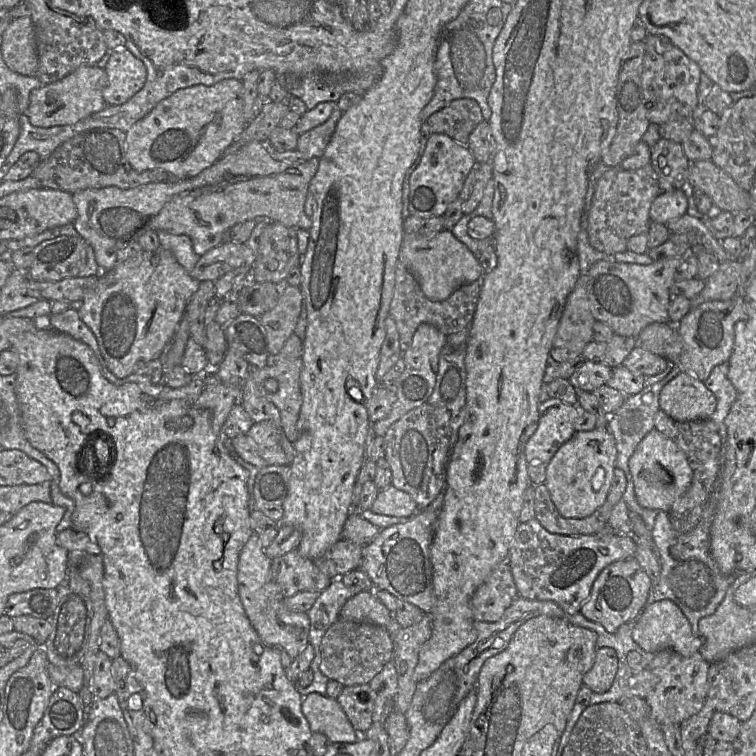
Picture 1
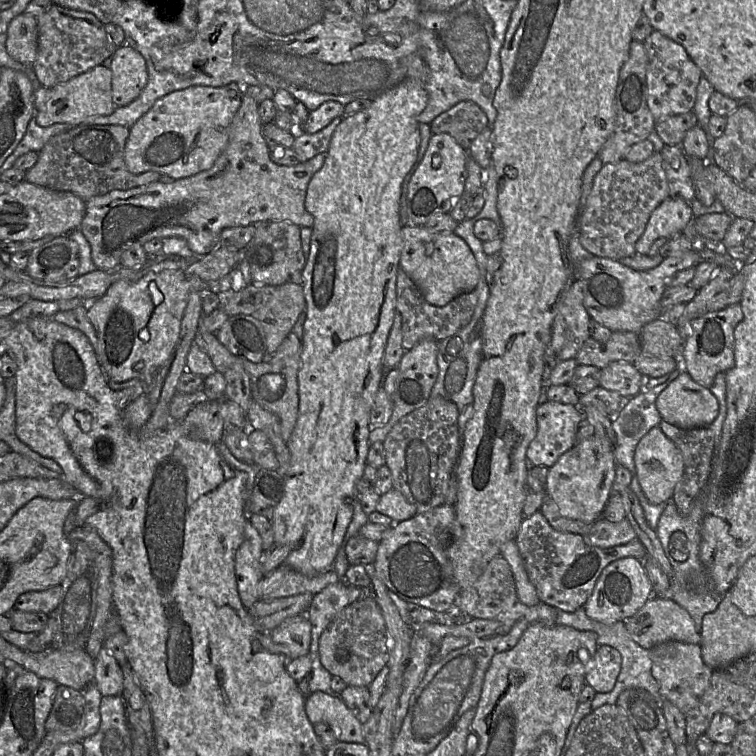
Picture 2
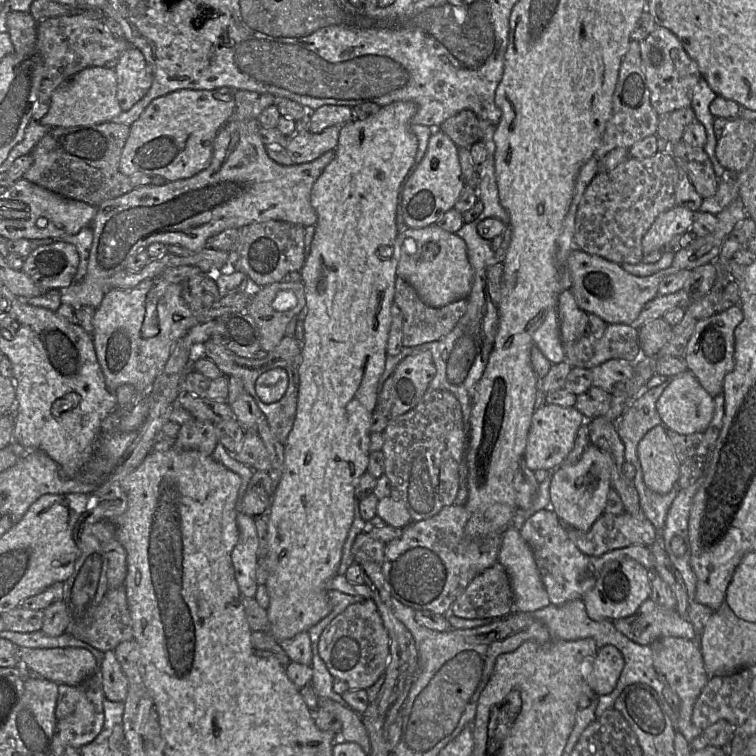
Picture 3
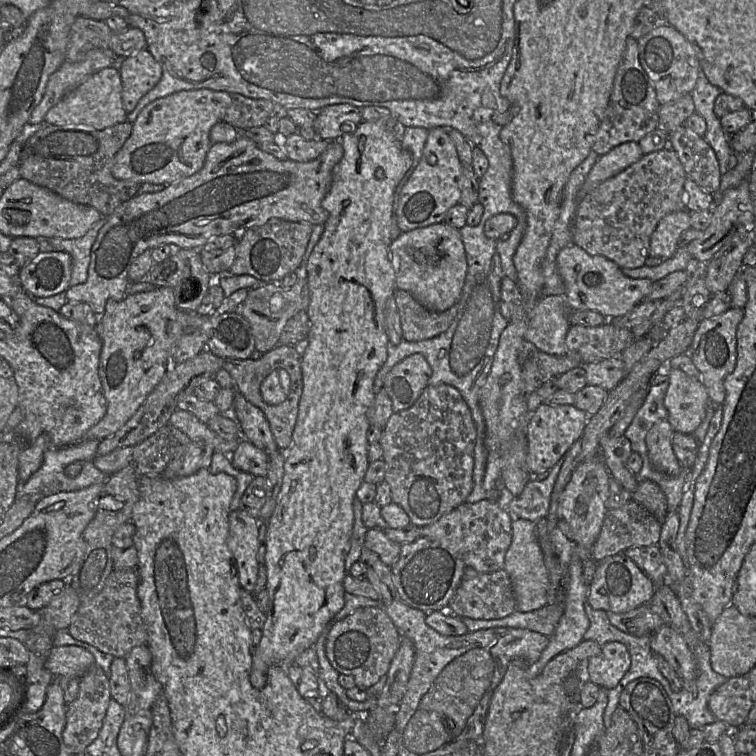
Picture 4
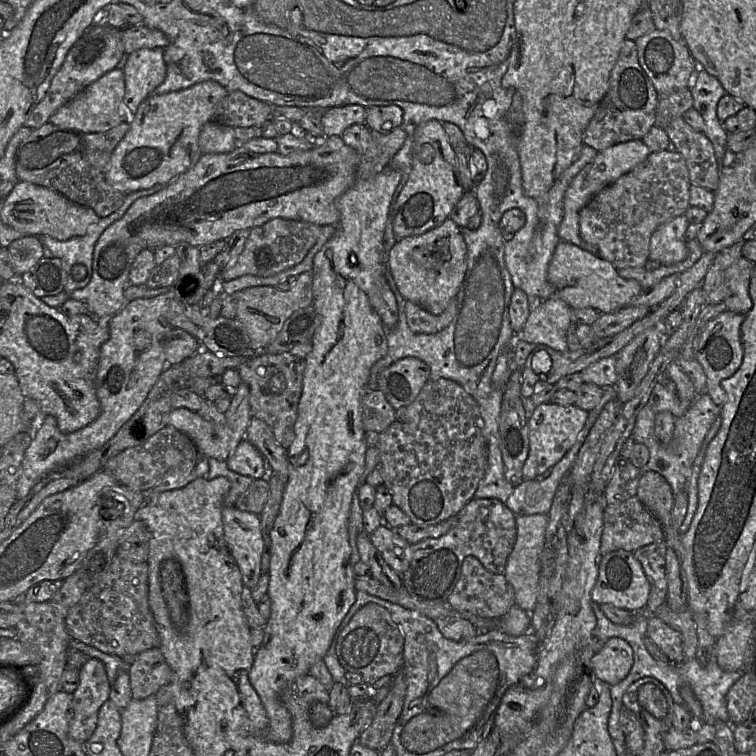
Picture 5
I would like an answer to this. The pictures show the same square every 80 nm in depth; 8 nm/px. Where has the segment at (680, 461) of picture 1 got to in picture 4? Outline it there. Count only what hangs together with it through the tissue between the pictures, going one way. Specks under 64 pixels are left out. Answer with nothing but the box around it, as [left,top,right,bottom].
[645,419,682,476]

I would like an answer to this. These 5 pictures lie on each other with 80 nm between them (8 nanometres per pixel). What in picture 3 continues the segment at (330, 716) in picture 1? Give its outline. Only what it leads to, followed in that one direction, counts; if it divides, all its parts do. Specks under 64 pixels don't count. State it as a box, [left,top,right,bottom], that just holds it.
[316,698,371,755]

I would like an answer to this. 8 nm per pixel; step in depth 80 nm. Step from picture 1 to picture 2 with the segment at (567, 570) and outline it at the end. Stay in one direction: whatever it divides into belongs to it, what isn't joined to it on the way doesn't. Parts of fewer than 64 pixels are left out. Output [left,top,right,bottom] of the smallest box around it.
[515,510,649,613]

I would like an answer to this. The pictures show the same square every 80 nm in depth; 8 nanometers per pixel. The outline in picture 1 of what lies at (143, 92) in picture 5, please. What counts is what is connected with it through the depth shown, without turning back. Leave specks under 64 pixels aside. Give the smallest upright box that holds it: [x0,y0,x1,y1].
[102,48,147,105]

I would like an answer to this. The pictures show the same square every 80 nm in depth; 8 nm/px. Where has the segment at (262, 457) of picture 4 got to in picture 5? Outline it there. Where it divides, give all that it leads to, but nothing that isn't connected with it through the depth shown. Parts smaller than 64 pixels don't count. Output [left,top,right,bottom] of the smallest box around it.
[226,440,268,479]

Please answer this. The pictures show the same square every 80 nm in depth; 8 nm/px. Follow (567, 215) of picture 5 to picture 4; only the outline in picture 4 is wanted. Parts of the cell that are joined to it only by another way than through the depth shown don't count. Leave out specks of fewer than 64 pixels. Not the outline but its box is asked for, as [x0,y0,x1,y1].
[579,142,644,199]

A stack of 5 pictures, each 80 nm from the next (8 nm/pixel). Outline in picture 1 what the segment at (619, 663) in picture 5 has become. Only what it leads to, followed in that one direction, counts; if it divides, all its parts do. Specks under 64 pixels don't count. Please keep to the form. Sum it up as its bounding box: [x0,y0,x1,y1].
[583,647,617,693]

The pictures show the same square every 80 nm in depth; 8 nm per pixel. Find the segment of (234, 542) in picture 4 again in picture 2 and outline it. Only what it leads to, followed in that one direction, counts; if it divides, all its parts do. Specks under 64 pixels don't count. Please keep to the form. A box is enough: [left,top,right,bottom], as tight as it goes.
[234,520,264,610]

